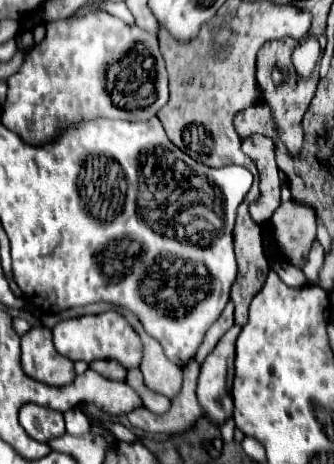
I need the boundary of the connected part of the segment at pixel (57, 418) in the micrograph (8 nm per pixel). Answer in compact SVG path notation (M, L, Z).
M26 405L20 413L20 421L28 435L36 441L50 441L64 433L64 417L58 411L40 405Z

